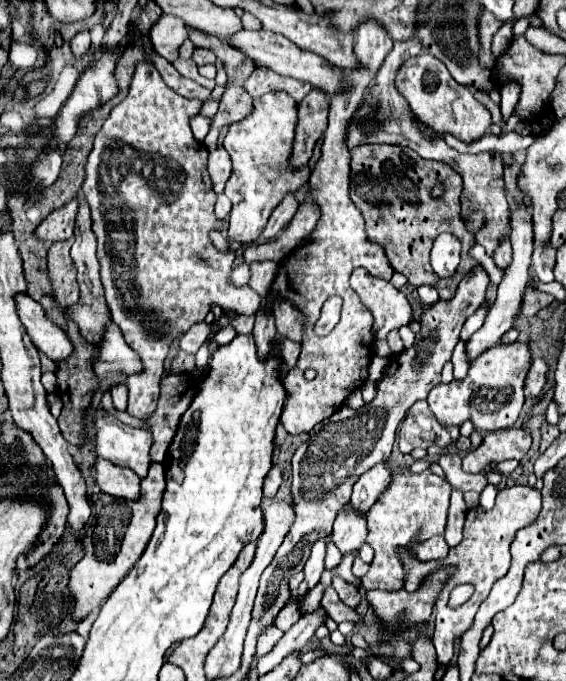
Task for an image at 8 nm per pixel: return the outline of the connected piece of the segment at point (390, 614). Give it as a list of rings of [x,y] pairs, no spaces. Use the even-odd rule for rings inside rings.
[[[442,568],[426,578],[426,582],[416,592],[402,590],[368,590],[366,598],[372,604],[376,616],[390,630],[408,628],[414,624],[428,622],[436,596],[450,576],[450,568]]]

